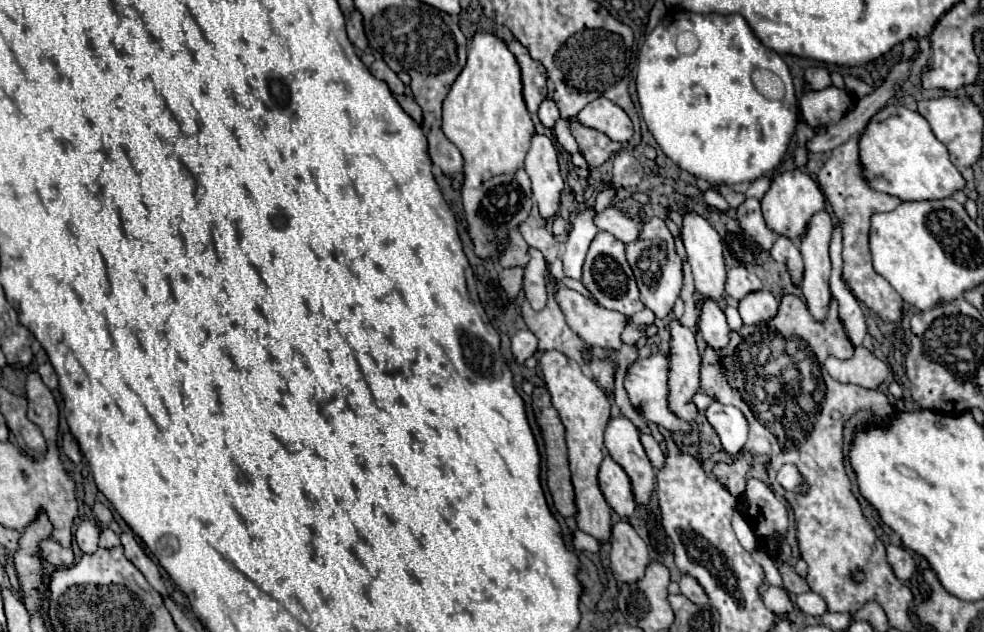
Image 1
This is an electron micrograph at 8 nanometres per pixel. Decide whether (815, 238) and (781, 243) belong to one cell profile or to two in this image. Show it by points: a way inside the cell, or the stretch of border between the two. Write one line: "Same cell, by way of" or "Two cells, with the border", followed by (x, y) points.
Two cells, with the border (798, 241), (800, 253), (803, 257), (804, 266), (802, 282), (801, 284), (799, 284), (799, 286)

